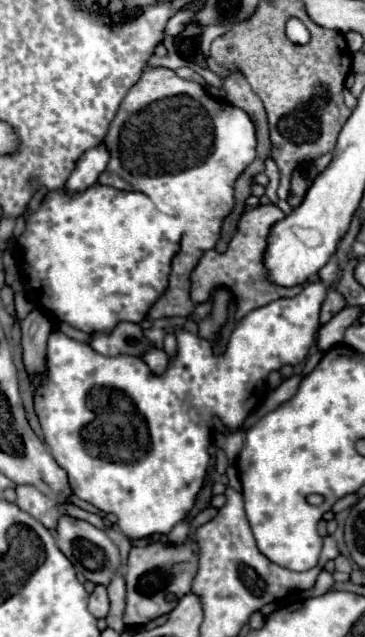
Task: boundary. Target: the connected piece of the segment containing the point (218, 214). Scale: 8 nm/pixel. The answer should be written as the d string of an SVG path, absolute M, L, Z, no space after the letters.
M146 69L136 85L130 87L120 109L110 123L104 137L104 147L110 153L106 171L98 177L100 185L108 185L120 191L142 191L152 199L156 209L164 215L182 219L186 223L186 235L182 235L180 251L172 259L172 273L168 289L148 311L148 319L190 315L194 305L190 301L190 271L196 267L204 251L214 249L224 217L234 207L234 183L238 175L256 159L256 135L250 117L228 101L220 101L208 95L208 91L190 79L180 79L172 69Z

